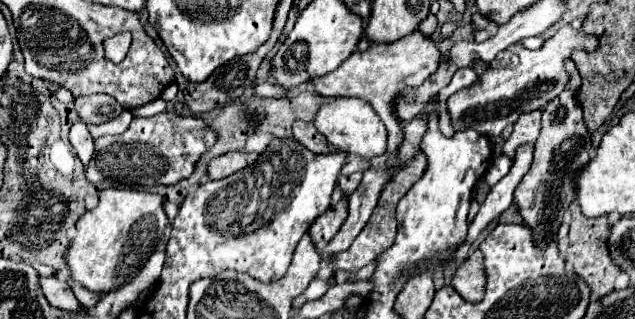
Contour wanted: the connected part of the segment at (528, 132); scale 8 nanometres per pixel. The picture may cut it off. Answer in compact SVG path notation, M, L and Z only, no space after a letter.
M542 109L520 115L520 119L514 123L512 135L506 139L506 143L502 147L502 155L514 159L516 149L520 145L534 143L538 139L538 133L540 133L540 117L542 117Z

